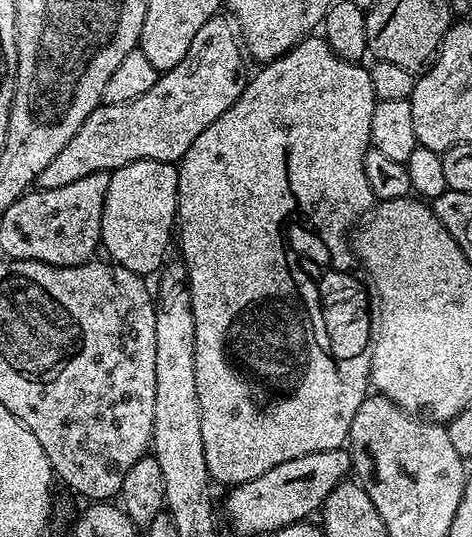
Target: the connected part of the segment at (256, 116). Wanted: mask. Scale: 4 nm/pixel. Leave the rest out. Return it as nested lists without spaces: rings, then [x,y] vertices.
[[[308,36],[308,37],[306,37],[306,38],[302,38],[302,40],[301,40],[301,41],[299,41],[299,42],[298,42],[298,43],[297,43],[297,44],[296,44],[296,45],[295,45],[295,46],[294,46],[294,47],[293,47],[293,49],[291,49],[291,50],[290,50],[290,51],[289,51],[289,52],[285,52],[285,53],[284,53],[284,54],[282,54],[282,56],[281,56],[281,57],[279,57],[279,58],[274,58],[274,60],[272,60],[272,61],[271,61],[271,62],[269,62],[269,63],[266,63],[266,64],[263,64],[263,65],[260,65],[260,66],[259,66],[259,67],[258,67],[258,69],[259,69],[259,71],[257,71],[257,72],[256,72],[256,74],[254,74],[254,73],[252,73],[252,74],[251,74],[251,75],[250,75],[250,78],[249,78],[249,81],[248,81],[248,84],[247,84],[247,86],[246,86],[246,88],[244,88],[244,89],[243,89],[243,91],[242,91],[242,92],[241,92],[241,96],[240,96],[240,97],[239,97],[239,98],[238,98],[238,99],[237,99],[237,100],[236,100],[236,101],[235,101],[235,103],[234,103],[234,104],[233,104],[233,108],[229,108],[229,109],[228,109],[228,110],[226,110],[226,111],[225,111],[225,112],[221,112],[221,116],[217,116],[217,120],[213,120],[213,124],[209,124],[209,128],[205,128],[205,132],[201,132],[201,136],[197,136],[197,140],[193,140],[193,144],[189,144],[189,152],[185,152],[185,156],[184,156],[184,157],[183,157],[183,158],[180,158],[180,159],[179,159],[179,161],[178,161],[178,163],[177,163],[177,169],[178,169],[178,171],[179,171],[179,209],[178,209],[178,211],[177,211],[177,246],[178,246],[178,242],[179,242],[179,250],[180,250],[180,252],[181,252],[181,253],[183,253],[183,255],[181,255],[181,261],[182,261],[182,263],[183,263],[183,265],[184,265],[184,266],[186,266],[186,267],[187,267],[187,283],[188,283],[188,284],[189,284],[189,288],[190,288],[190,289],[191,289],[191,303],[192,303],[192,304],[193,304],[193,324],[195,324],[195,325],[196,325],[196,326],[197,326],[197,348],[196,348],[196,349],[195,349],[195,363],[196,363],[196,364],[197,364],[197,404],[198,404],[198,405],[199,405],[199,407],[200,407],[200,408],[201,408],[201,444],[202,444],[202,445],[203,445],[203,451],[204,451],[204,452],[205,452],[205,464],[206,464],[206,465],[207,465],[207,473],[208,473],[208,475],[209,475],[209,478],[210,478],[210,481],[211,481],[211,482],[212,482],[212,483],[215,483],[215,482],[224,482],[224,484],[225,484],[225,485],[224,485],[224,487],[227,487],[227,488],[230,488],[230,487],[233,487],[233,486],[240,486],[240,485],[241,485],[241,484],[245,484],[245,483],[246,483],[246,482],[248,482],[248,481],[249,481],[249,480],[257,480],[257,476],[262,476],[262,474],[263,474],[263,473],[265,473],[265,472],[269,472],[269,468],[277,468],[277,464],[285,464],[285,460],[297,460],[297,456],[309,456],[309,452],[325,452],[325,451],[326,451],[326,450],[337,450],[337,449],[340,449],[340,447],[342,447],[342,446],[343,446],[343,445],[344,445],[344,443],[346,443],[346,441],[347,441],[347,437],[348,437],[348,436],[349,436],[349,428],[350,428],[350,427],[351,427],[351,425],[352,425],[352,424],[353,424],[353,416],[357,416],[357,408],[361,408],[361,404],[362,404],[362,403],[363,403],[363,401],[364,401],[364,400],[366,400],[366,399],[367,399],[367,398],[368,398],[368,396],[369,396],[369,383],[370,383],[370,381],[371,381],[371,349],[372,349],[372,348],[373,348],[373,340],[372,340],[372,339],[371,339],[371,327],[372,327],[372,325],[373,325],[373,291],[372,291],[372,288],[371,288],[371,278],[370,278],[370,277],[369,277],[369,275],[368,275],[368,274],[367,274],[367,272],[366,272],[366,270],[364,270],[364,269],[363,269],[363,267],[362,267],[362,265],[361,265],[361,263],[360,263],[360,261],[359,261],[359,259],[358,259],[358,257],[357,257],[357,254],[356,254],[356,251],[355,251],[355,250],[354,250],[354,249],[353,249],[353,246],[352,246],[352,243],[351,243],[351,246],[350,246],[350,244],[349,244],[349,243],[347,243],[347,233],[349,233],[349,232],[350,232],[350,230],[351,230],[351,225],[353,225],[353,224],[354,224],[354,222],[355,222],[355,221],[357,221],[357,222],[356,222],[356,223],[358,223],[358,222],[359,222],[359,221],[360,221],[360,219],[362,219],[362,218],[363,218],[363,217],[364,217],[364,216],[367,216],[367,215],[370,215],[370,213],[371,213],[371,211],[372,211],[372,209],[373,209],[373,203],[374,203],[374,202],[375,202],[375,201],[376,201],[376,199],[375,199],[375,197],[374,197],[374,196],[373,196],[373,192],[372,192],[372,191],[371,191],[371,189],[370,189],[370,188],[369,188],[369,180],[368,180],[368,179],[366,179],[366,177],[365,177],[365,156],[366,156],[366,155],[367,155],[367,151],[368,151],[368,150],[370,150],[370,149],[372,149],[372,144],[371,144],[371,125],[372,125],[372,124],[373,124],[373,108],[374,108],[374,107],[375,107],[375,103],[376,103],[376,101],[377,101],[377,99],[376,99],[376,97],[375,97],[375,93],[374,93],[374,92],[373,92],[373,80],[372,80],[372,79],[371,79],[371,71],[370,71],[370,69],[368,69],[368,67],[367,67],[367,66],[366,66],[366,65],[363,65],[363,64],[360,64],[360,63],[358,63],[358,62],[350,62],[350,61],[349,61],[349,60],[341,60],[341,56],[337,56],[337,55],[336,55],[336,54],[334,54],[334,53],[333,53],[333,52],[332,52],[332,51],[331,51],[331,49],[330,49],[330,48],[329,48],[329,44],[328,44],[328,43],[327,43],[327,39],[326,39],[326,38],[324,38],[324,37],[322,37],[322,36]]]

